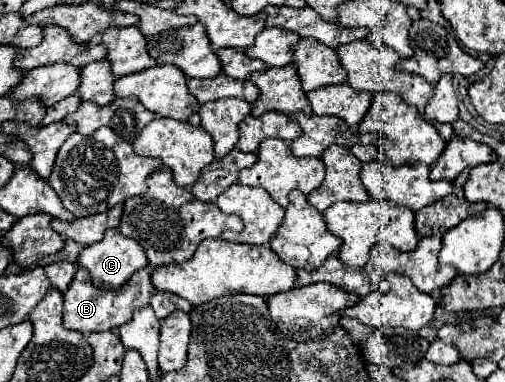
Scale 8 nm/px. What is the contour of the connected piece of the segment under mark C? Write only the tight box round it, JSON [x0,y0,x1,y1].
[79,228,149,290]

